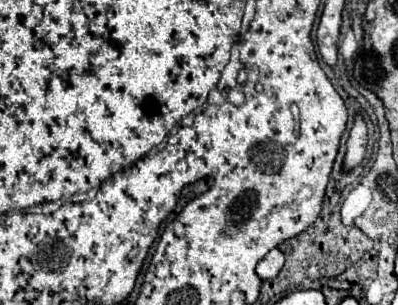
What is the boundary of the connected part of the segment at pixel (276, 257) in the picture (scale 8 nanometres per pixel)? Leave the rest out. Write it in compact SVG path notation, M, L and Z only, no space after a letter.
M273 248L257 266L257 274L263 278L263 280L271 280L279 274L279 270L283 268L285 264L285 256L279 248Z

